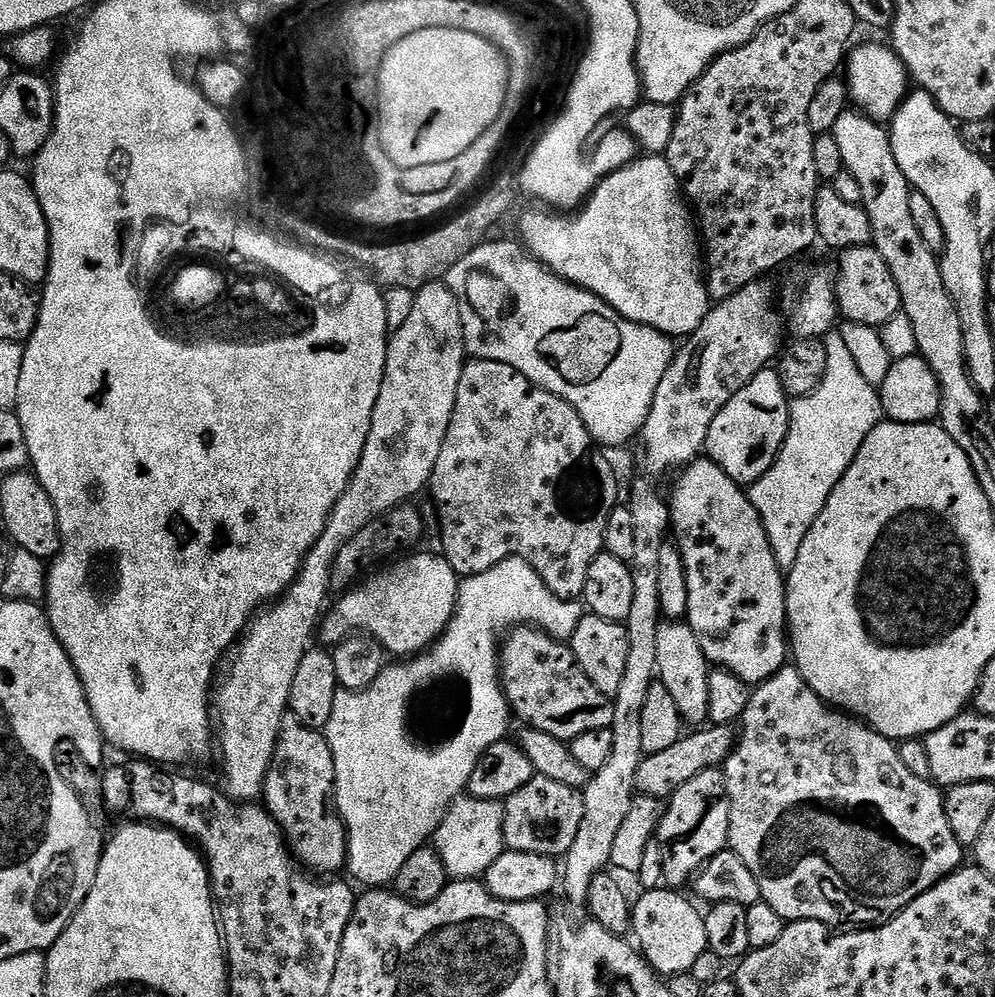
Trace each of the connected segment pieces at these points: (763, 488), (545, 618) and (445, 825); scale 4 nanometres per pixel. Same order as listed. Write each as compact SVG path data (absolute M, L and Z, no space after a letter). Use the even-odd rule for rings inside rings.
M833 330L823 337L826 346L826 374L822 386L814 394L795 397L788 409L788 433L776 460L747 489L754 510L764 523L774 558L781 570L798 562L798 550L810 534L810 526L818 522L822 506L834 494L834 486L842 482L842 474L850 470L850 462L862 450L866 434L885 419L877 385L871 384L858 370L850 346L846 346L844 332Z
M511 556L498 566L467 577L461 583L456 613L458 622L454 623L458 626L448 626L440 637L444 646L450 646L448 650L456 654L474 658L482 656L490 664L498 664L498 641L502 634L517 626L531 626L555 640L568 642L574 630L578 630L578 622L586 614L586 608L580 600L559 600L527 562ZM478 648L482 648L482 652L478 652Z
M467 794L461 795L459 800L455 800L449 806L447 814L442 818L434 837L434 847L436 853L442 858L449 877L458 880L475 880L483 877L484 872L490 870L490 866L494 866L494 862L498 862L498 858L506 850L503 803L498 800L479 800L477 796Z

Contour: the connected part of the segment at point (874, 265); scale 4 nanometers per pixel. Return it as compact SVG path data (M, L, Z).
M871 246L866 248L846 248L839 253L840 265L834 268L836 285L836 306L841 317L848 319L849 325L861 324L867 328L881 329L890 318L902 310L898 282L890 274L890 266L882 262L882 254Z

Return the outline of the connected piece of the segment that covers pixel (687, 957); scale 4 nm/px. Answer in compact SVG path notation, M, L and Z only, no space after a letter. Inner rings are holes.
M667 886L649 888L639 894L640 901L637 899L632 906L631 935L636 936L640 955L661 977L691 972L694 962L708 951L704 912L696 909L686 897L680 896L684 894Z

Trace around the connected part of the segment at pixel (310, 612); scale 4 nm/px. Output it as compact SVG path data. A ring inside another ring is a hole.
M433 282L423 284L422 287L415 289L412 300L412 309L407 309L406 315L400 321L400 327L391 333L388 342L388 353L386 354L386 370L382 378L382 386L378 390L378 402L374 406L372 415L372 425L370 434L366 438L366 446L362 450L362 458L352 475L352 481L348 483L348 489L338 498L318 542L314 542L311 550L304 555L304 564L300 567L300 573L296 576L296 581L284 591L279 600L267 605L263 610L256 613L252 618L251 624L244 630L243 636L232 645L226 659L222 664L222 671L214 684L214 724L220 727L220 764L224 767L224 784L222 788L232 800L236 802L256 802L261 799L264 790L264 779L268 773L268 767L272 765L276 743L280 737L280 727L284 721L286 713L289 711L288 699L290 698L290 686L294 686L294 673L298 671L298 665L302 662L302 654L306 654L308 649L313 647L314 637L318 632L318 625L326 611L326 605L329 603L328 592L332 588L332 567L334 558L338 558L338 550L358 534L358 530L365 528L370 522L374 522L378 517L384 516L392 508L398 508L409 503L411 496L416 496L420 491L429 487L432 475L434 474L434 462L438 462L438 453L442 450L442 442L446 438L446 430L450 426L450 418L454 414L454 402L458 398L458 378L462 378L462 370L466 363L466 353L464 349L462 318L458 310L458 302L454 294L449 290L447 283Z

